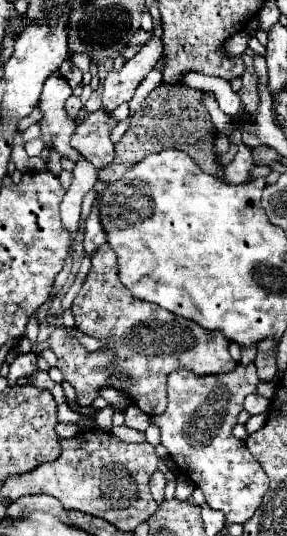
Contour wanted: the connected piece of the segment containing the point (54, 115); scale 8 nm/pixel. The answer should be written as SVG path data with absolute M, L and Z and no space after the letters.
M59 74L49 76L39 100L39 108L43 112L43 120L39 122L39 126L41 126L41 140L45 144L53 144L61 156L67 156L73 162L77 162L81 154L69 144L77 124L65 112L65 100L69 96L71 88L67 86L67 82Z

